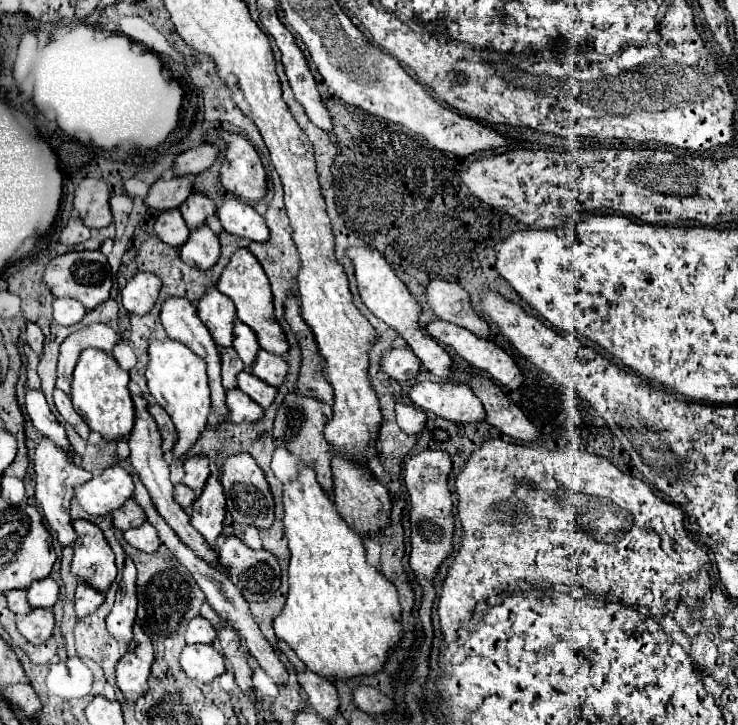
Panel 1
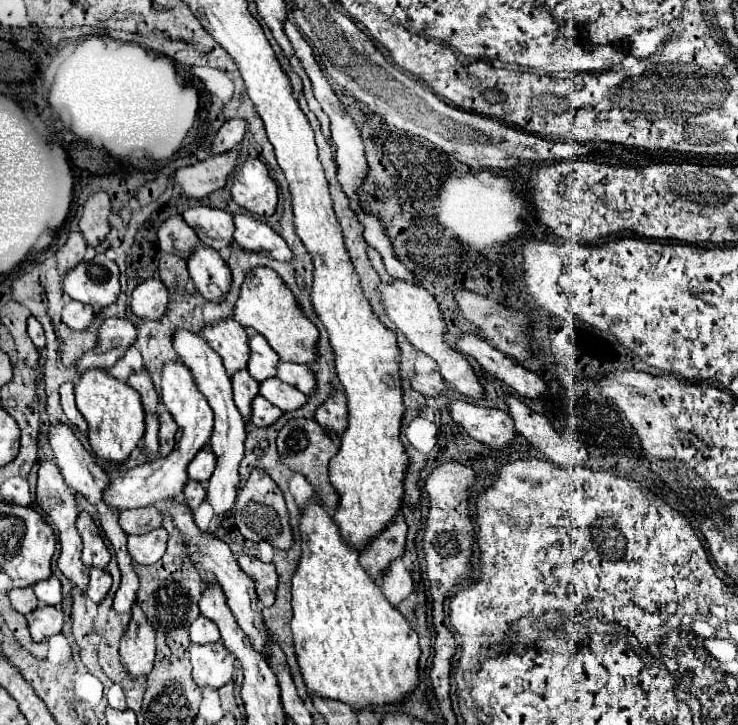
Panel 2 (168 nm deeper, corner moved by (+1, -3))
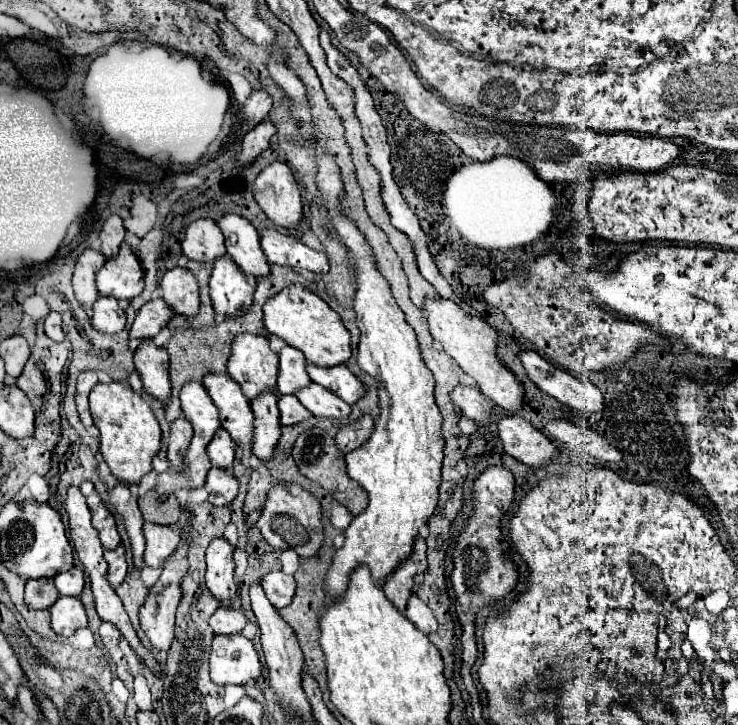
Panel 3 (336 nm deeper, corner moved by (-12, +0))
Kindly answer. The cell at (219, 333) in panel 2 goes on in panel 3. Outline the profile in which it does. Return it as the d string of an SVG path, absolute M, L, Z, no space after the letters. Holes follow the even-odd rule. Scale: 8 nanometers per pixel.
M238 334L232 342L230 356L228 356L228 374L242 386L242 392L248 400L254 398L254 394L260 394L262 390L276 390L274 378L278 376L278 354L270 350L268 338L262 334Z

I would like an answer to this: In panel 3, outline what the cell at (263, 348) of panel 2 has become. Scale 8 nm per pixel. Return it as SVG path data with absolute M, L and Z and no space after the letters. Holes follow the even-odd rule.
M288 344L280 350L280 368L278 368L278 382L276 382L280 394L294 394L294 390L310 384L304 366L306 360L300 350Z

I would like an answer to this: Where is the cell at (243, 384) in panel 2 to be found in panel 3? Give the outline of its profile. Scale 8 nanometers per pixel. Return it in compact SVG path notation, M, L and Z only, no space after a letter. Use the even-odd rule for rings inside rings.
M264 390L252 402L252 410L254 410L254 444L252 444L252 452L254 452L254 456L258 460L270 458L270 454L274 452L274 446L278 442L280 418L278 418L276 400L278 400L276 392Z

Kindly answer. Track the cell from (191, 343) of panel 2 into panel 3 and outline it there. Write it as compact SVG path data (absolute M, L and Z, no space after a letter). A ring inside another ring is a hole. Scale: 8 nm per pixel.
M206 372L202 380L210 398L220 410L222 428L232 436L238 446L240 462L244 466L252 464L252 436L254 436L254 414L248 398L236 380L228 376L228 372Z

